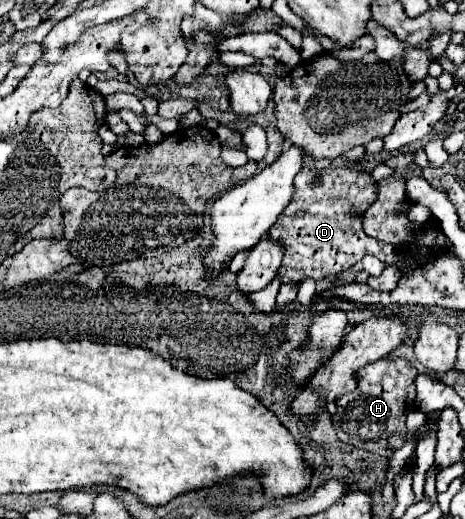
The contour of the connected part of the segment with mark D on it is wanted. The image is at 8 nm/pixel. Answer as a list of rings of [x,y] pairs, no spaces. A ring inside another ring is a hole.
[[[303,168],[295,180],[293,200],[281,214],[285,222],[275,224],[269,230],[269,238],[277,240],[285,248],[283,264],[277,272],[277,278],[283,284],[299,284],[305,278],[331,278],[353,268],[367,254],[377,256],[387,264],[395,264],[399,258],[403,258],[405,250],[401,246],[385,244],[381,240],[369,238],[363,232],[363,214],[375,200],[377,182],[363,168]]]

